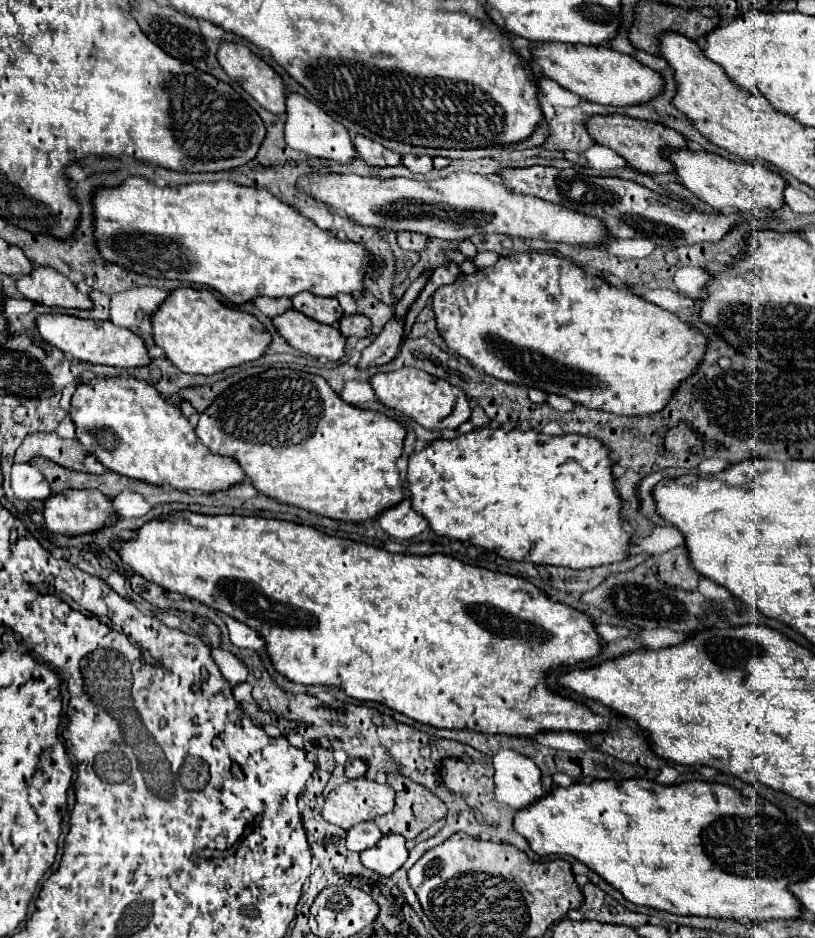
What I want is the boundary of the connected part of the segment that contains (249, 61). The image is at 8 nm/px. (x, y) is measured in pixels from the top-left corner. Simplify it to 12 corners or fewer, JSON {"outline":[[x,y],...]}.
{"outline":[[221,42],[217,60],[265,110],[285,112],[281,76],[247,46]]}

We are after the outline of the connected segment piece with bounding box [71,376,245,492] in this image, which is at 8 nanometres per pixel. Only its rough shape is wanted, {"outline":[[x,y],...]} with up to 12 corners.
{"outline":[[145,380],[77,384],[83,450],[179,490],[245,478]]}

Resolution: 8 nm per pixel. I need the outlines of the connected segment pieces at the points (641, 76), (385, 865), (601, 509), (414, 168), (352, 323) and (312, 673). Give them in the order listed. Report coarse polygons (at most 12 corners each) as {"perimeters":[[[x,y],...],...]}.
{"perimeters":[[[543,42],[541,76],[597,104],[627,106],[661,76],[603,46]],[[383,836],[361,854],[363,866],[385,878],[407,860],[405,838]],[[475,428],[409,456],[437,536],[627,558],[609,450]],[[407,154],[401,158],[411,172],[431,170],[429,156]],[[345,314],[339,320],[343,336],[371,334],[371,320],[363,314]],[[179,512],[111,544],[291,682],[589,734],[599,654],[523,578]]]}

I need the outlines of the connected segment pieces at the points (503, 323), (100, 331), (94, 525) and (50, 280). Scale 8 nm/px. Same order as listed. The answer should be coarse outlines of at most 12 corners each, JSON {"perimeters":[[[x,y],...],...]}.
{"perimeters":[[[553,254],[435,290],[493,378],[659,412],[707,340]],[[41,314],[45,342],[81,362],[129,368],[151,360],[113,322]],[[63,490],[43,500],[49,532],[79,536],[117,514],[99,490]],[[37,266],[17,290],[39,304],[91,308],[71,280]]]}

